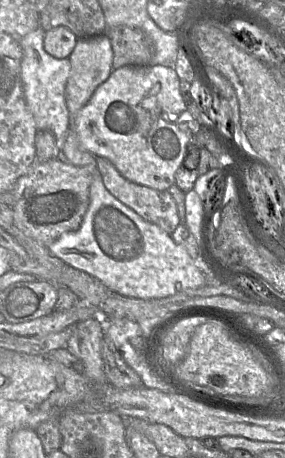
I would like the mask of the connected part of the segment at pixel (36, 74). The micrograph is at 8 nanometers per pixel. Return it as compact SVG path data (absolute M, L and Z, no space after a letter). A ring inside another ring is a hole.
M40 26L22 39L21 79L25 101L35 120L37 130L50 131L55 137L58 148L62 151L69 128L65 86L71 64L69 58L57 59L45 51L43 47L44 34L45 31Z

